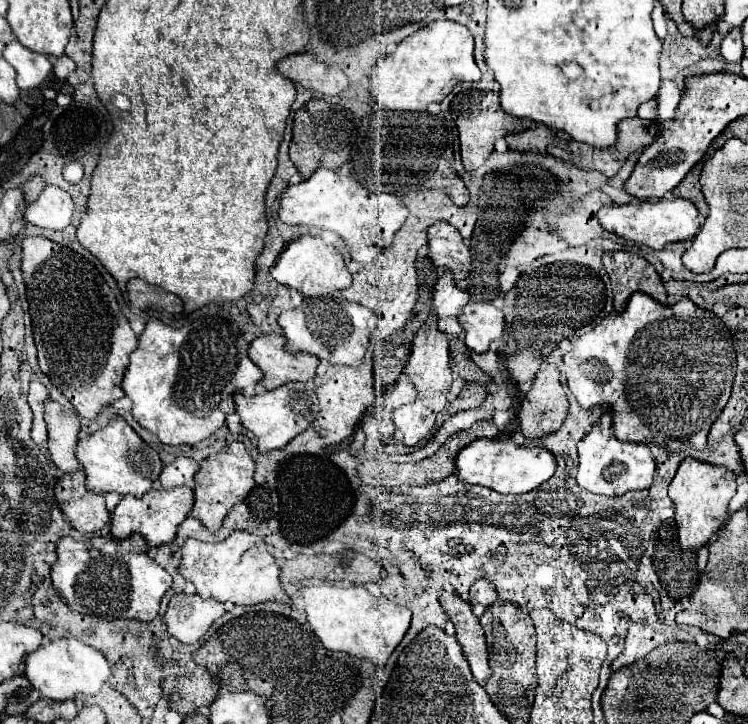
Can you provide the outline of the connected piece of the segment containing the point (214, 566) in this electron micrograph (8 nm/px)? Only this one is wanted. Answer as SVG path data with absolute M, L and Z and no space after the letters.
M232 531L220 543L200 543L196 539L188 539L182 547L180 573L186 581L194 583L196 593L204 599L210 597L214 601L230 601L234 605L258 605L264 601L290 603L290 597L280 587L280 567L268 553L264 541L248 531Z

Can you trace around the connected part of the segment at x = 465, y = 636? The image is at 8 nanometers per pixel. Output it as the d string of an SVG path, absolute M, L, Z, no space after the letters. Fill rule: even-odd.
M442 593L440 605L444 607L444 611L448 613L450 621L456 627L456 639L464 649L464 655L470 663L474 679L480 685L484 685L486 679L490 677L486 637L484 637L484 631L478 623L478 617L472 611L472 605L456 593Z

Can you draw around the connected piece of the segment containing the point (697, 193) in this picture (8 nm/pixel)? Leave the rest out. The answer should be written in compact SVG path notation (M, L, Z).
M680 183L674 191L672 191L676 197L686 197L686 199L690 199L694 205L696 205L696 209L700 211L700 215L708 215L708 205L706 205L706 201L704 201L704 195L702 195L702 191L700 191L700 185L698 183Z

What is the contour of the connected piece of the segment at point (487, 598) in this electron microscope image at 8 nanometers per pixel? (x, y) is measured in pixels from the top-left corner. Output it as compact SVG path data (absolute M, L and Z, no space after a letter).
M480 579L480 581L474 581L474 585L470 587L470 603L472 605L492 605L494 601L498 599L496 595L496 587L492 585L492 581L488 579Z

